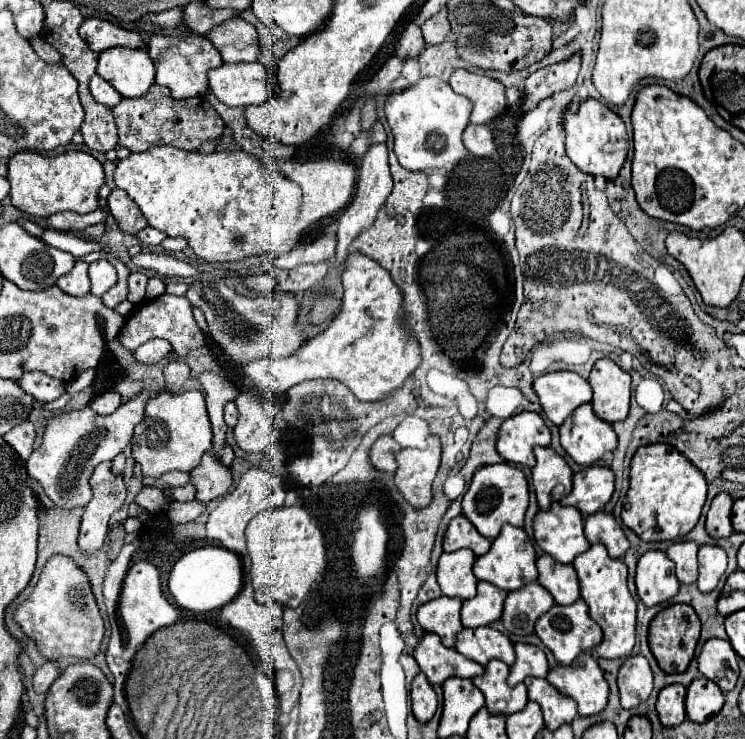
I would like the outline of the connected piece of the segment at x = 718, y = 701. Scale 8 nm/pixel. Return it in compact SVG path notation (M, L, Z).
M706 677L694 679L688 687L686 695L686 715L694 723L704 723L710 717L718 715L724 703L724 695L714 681L708 681Z

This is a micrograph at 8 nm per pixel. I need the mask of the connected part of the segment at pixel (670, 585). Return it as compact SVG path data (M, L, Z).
M646 551L636 567L638 597L646 607L660 605L678 593L674 563L662 551Z

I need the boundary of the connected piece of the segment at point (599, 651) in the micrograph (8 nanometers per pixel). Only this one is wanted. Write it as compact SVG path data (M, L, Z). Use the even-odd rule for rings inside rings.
M602 543L592 545L582 557L574 559L574 569L580 581L580 595L590 607L590 617L602 627L604 641L594 649L596 657L626 659L636 643L636 601L626 587L628 569L624 561L612 559Z

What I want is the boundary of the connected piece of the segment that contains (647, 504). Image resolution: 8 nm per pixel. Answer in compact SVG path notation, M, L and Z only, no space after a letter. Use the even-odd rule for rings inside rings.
M654 443L640 447L632 457L630 489L622 509L622 521L642 541L674 541L694 529L706 503L704 475L674 447Z

